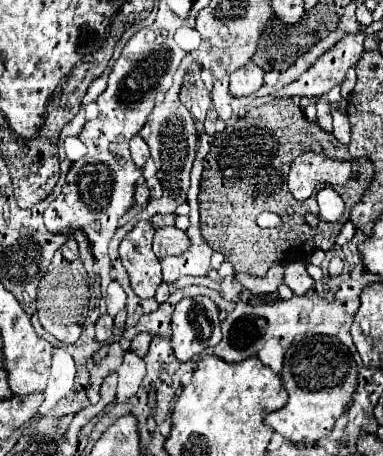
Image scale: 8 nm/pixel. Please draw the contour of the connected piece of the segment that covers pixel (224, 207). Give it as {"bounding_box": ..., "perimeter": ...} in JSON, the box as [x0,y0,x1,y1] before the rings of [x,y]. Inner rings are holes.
{"bounding_box":[200,97,350,277],"perimeter":[[[280,97],[270,103],[264,103],[252,111],[248,111],[242,119],[238,119],[234,125],[226,127],[222,133],[214,135],[214,143],[210,147],[210,153],[204,157],[204,173],[202,173],[202,183],[200,183],[200,229],[206,239],[206,243],[214,249],[220,251],[236,269],[236,273],[248,273],[254,277],[266,275],[268,267],[276,261],[290,263],[290,261],[306,261],[316,249],[330,251],[334,247],[336,235],[340,233],[344,221],[338,223],[326,223],[318,221],[316,227],[306,223],[306,215],[314,213],[318,215],[318,205],[316,199],[310,197],[306,201],[296,201],[292,199],[288,187],[286,187],[286,175],[288,167],[292,161],[302,155],[302,153],[320,153],[330,159],[350,159],[348,147],[342,145],[332,133],[326,133],[318,127],[318,123],[310,123],[302,109],[294,103],[290,97]],[[264,211],[274,211],[284,219],[284,229],[272,231],[272,229],[262,229],[256,223],[256,217]]]}

